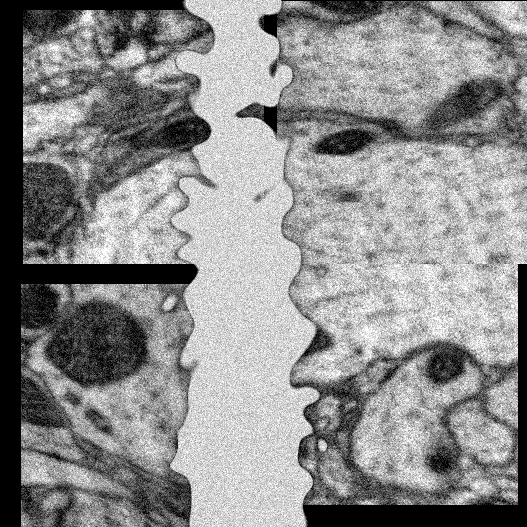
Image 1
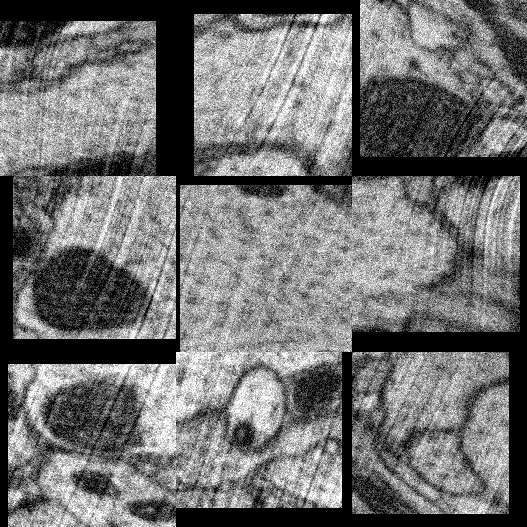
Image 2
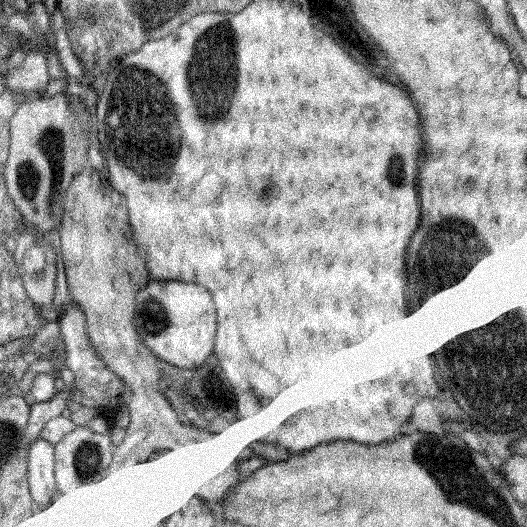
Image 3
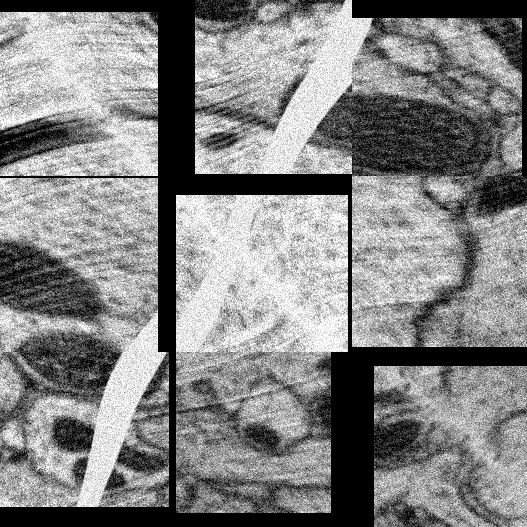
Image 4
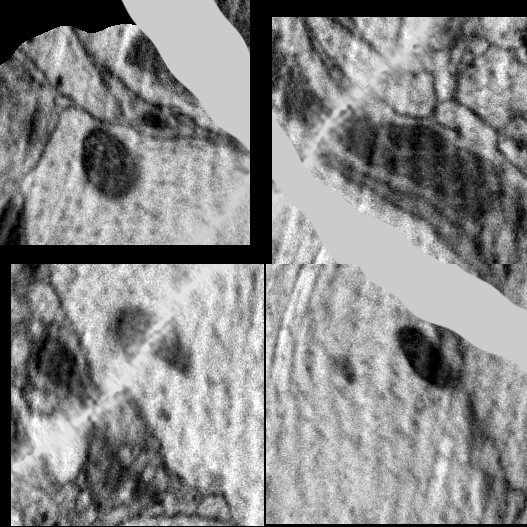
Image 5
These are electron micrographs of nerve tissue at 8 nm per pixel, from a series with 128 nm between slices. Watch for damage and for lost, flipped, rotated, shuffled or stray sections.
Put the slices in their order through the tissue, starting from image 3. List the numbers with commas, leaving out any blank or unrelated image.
3, 4, 2, 1, 5

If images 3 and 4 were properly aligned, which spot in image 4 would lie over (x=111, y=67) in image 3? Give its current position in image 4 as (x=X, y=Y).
(x=10, y=361)

